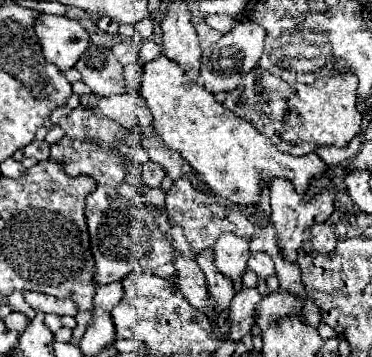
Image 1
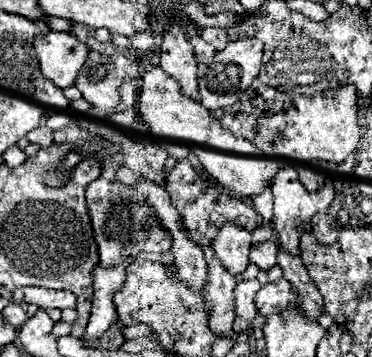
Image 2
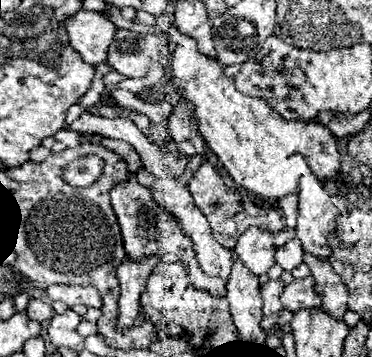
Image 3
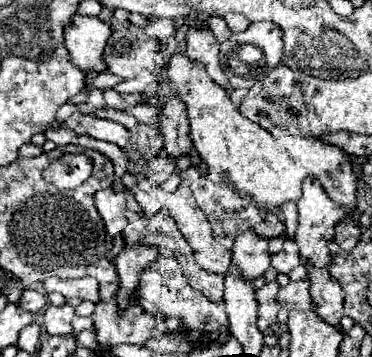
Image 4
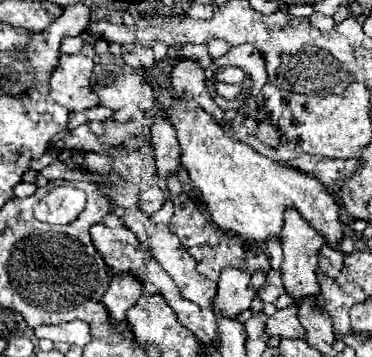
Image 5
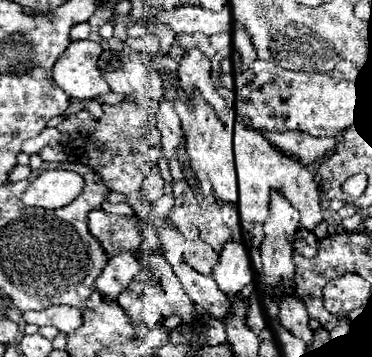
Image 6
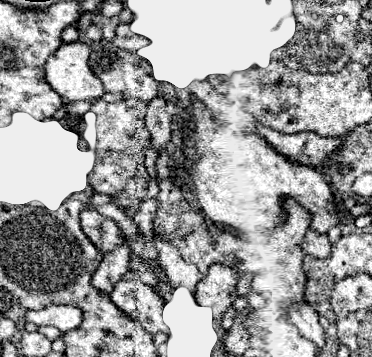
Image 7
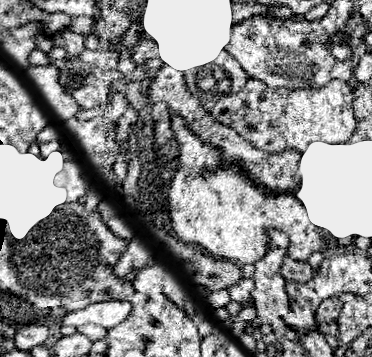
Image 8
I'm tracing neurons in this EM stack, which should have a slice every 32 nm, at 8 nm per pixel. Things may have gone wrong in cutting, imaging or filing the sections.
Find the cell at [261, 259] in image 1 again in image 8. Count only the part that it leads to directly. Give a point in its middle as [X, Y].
[240, 293]

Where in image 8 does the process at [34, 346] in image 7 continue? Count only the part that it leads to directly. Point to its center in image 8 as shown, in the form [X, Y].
[67, 347]

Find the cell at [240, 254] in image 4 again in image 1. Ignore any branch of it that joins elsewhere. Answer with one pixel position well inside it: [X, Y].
[232, 254]

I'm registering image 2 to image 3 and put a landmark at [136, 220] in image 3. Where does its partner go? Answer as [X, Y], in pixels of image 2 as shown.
[110, 221]

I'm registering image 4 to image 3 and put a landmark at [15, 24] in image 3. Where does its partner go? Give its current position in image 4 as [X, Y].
[9, 22]

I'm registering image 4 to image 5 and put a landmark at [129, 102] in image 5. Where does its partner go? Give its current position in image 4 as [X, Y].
[143, 72]

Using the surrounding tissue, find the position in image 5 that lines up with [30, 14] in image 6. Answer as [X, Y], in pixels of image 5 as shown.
[21, 33]

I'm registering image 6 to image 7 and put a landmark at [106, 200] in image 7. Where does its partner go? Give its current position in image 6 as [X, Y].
[118, 200]

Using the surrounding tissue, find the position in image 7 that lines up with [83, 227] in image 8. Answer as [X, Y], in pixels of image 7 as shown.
[64, 233]

